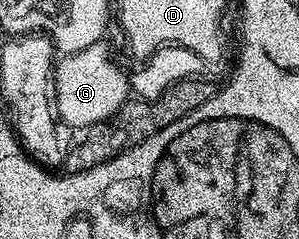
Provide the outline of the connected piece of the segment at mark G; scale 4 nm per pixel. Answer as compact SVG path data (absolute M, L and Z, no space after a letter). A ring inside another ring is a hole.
M107 43L86 46L86 50L78 50L61 55L54 64L54 111L61 121L64 120L72 128L87 130L98 122L111 120L113 114L127 104L129 73L116 65Z

